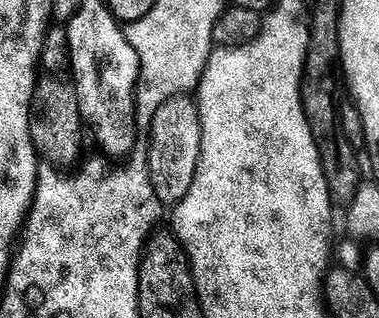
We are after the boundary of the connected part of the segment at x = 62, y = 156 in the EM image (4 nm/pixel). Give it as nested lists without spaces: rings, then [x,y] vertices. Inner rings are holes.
[[[43,75],[35,82],[33,99],[31,100],[31,142],[35,144],[35,151],[44,162],[56,167],[69,167],[73,161],[80,160],[79,152],[83,149],[83,129],[85,122],[83,112],[79,109],[79,96],[74,84],[67,81],[63,75]]]

